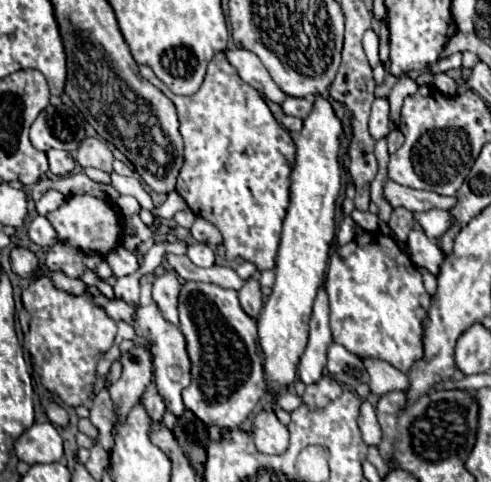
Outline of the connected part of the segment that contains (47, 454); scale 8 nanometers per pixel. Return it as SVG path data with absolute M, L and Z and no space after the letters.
M34 424L14 444L20 460L28 464L50 464L62 458L62 436L50 424Z

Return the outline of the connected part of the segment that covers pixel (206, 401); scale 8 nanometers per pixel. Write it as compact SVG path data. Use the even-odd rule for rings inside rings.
M186 282L180 290L178 310L180 310L180 332L186 338L186 352L190 358L190 386L182 390L182 398L188 410L192 410L204 424L216 424L220 428L232 430L246 424L254 408L266 396L266 376L264 376L264 354L258 346L256 318L248 316L240 302L238 292L206 282Z

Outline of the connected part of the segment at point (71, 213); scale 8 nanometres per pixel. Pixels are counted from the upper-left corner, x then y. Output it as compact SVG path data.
M90 194L82 196L70 196L60 208L54 212L48 212L46 218L50 220L52 228L56 230L58 238L74 248L80 248L82 252L96 252L106 256L110 250L114 250L122 238L122 228L120 228L120 212L114 204L100 200Z

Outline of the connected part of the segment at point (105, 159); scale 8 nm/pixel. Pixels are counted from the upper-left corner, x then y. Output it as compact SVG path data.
M86 138L78 152L76 152L76 162L82 166L82 168L88 168L88 166L94 166L94 168L100 168L104 172L112 172L112 162L114 162L114 154L112 150L106 146L104 140L100 138Z

